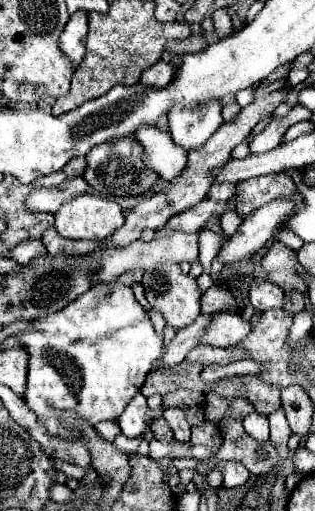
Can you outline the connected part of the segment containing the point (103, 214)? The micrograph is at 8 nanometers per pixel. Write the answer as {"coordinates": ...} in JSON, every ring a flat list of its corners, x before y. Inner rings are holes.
{"coordinates":[[88,193,64,203,54,217,56,231,68,239,102,241,124,225,122,207,116,201]]}

